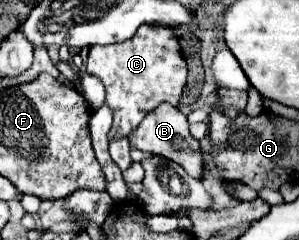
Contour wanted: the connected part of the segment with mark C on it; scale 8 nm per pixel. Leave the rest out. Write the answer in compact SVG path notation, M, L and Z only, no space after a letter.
M162 23L140 25L138 33L124 43L104 47L92 45L86 61L86 71L100 77L106 87L106 101L114 111L110 139L128 135L160 103L178 105L186 83L186 61L180 51L178 37L170 27L164 27Z

